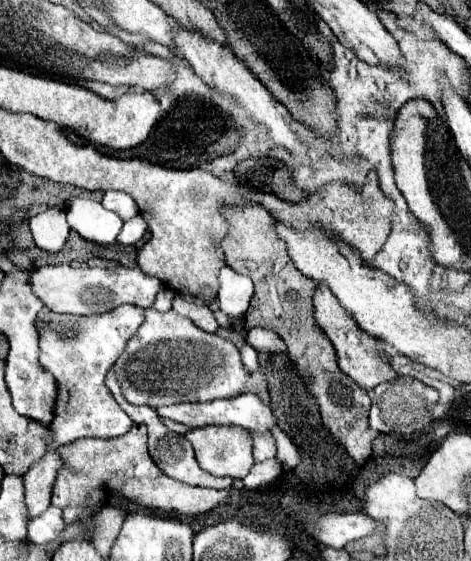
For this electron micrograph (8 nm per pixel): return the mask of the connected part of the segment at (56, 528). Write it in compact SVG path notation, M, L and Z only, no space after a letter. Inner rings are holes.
M50 506L44 514L36 516L28 524L28 538L34 544L48 544L58 538L58 532L64 528L62 510L56 506Z

